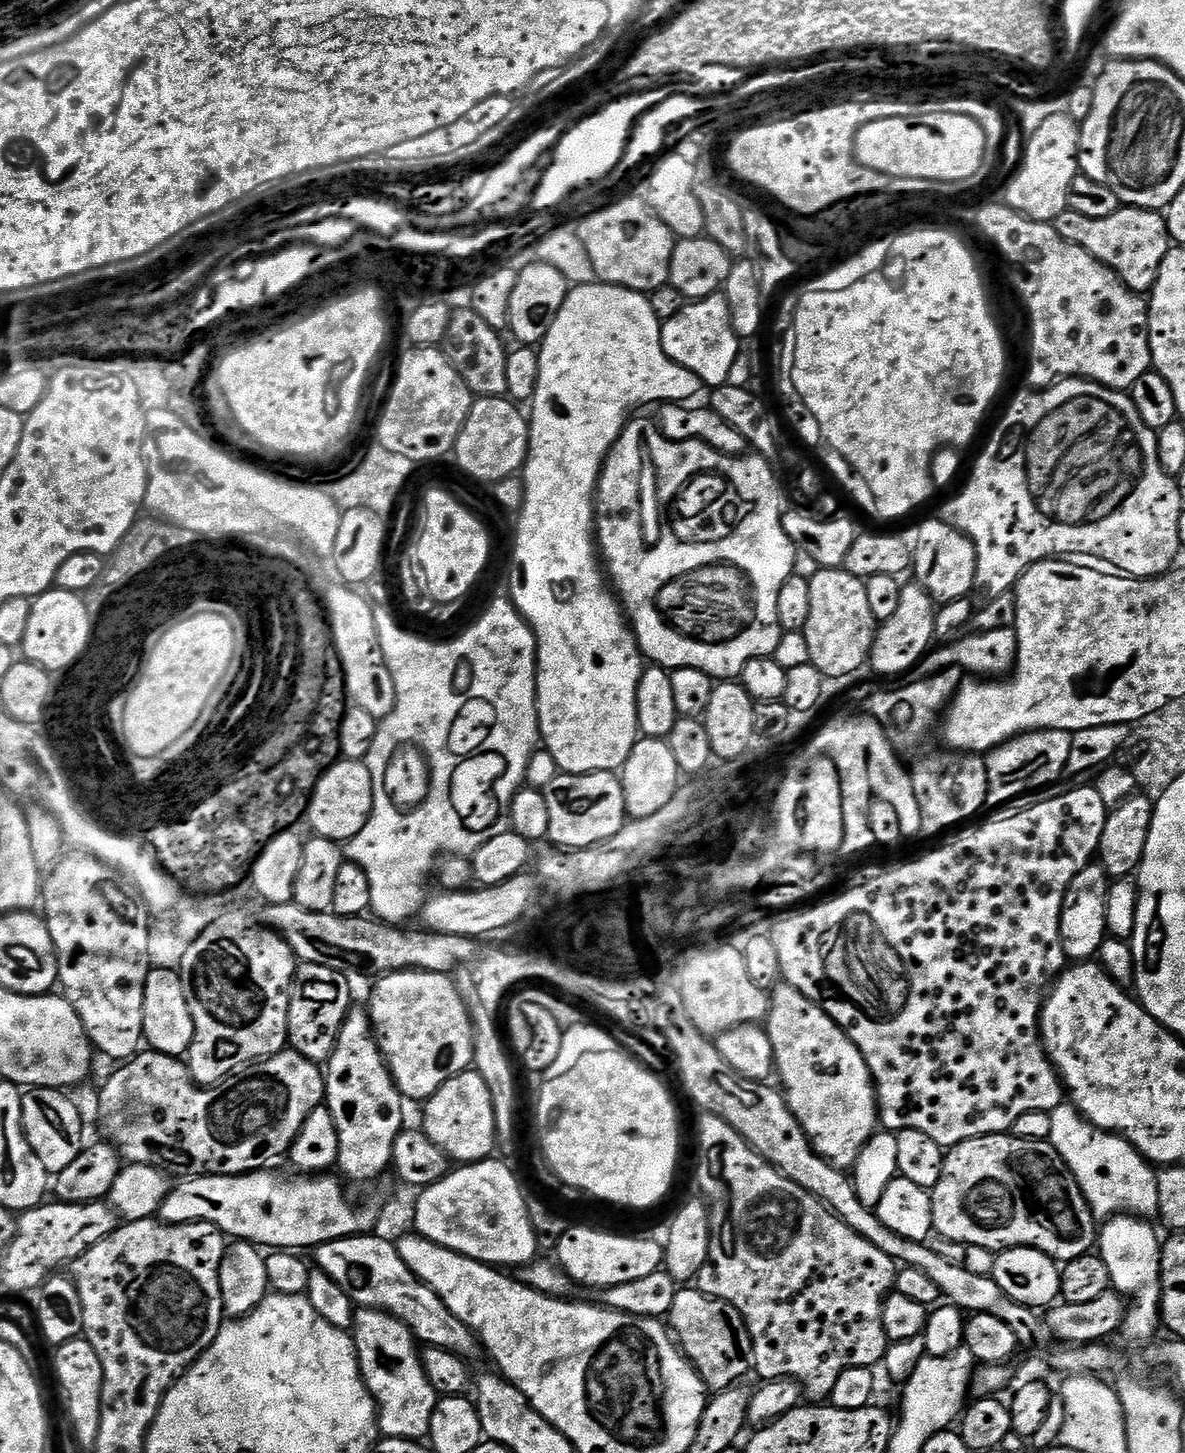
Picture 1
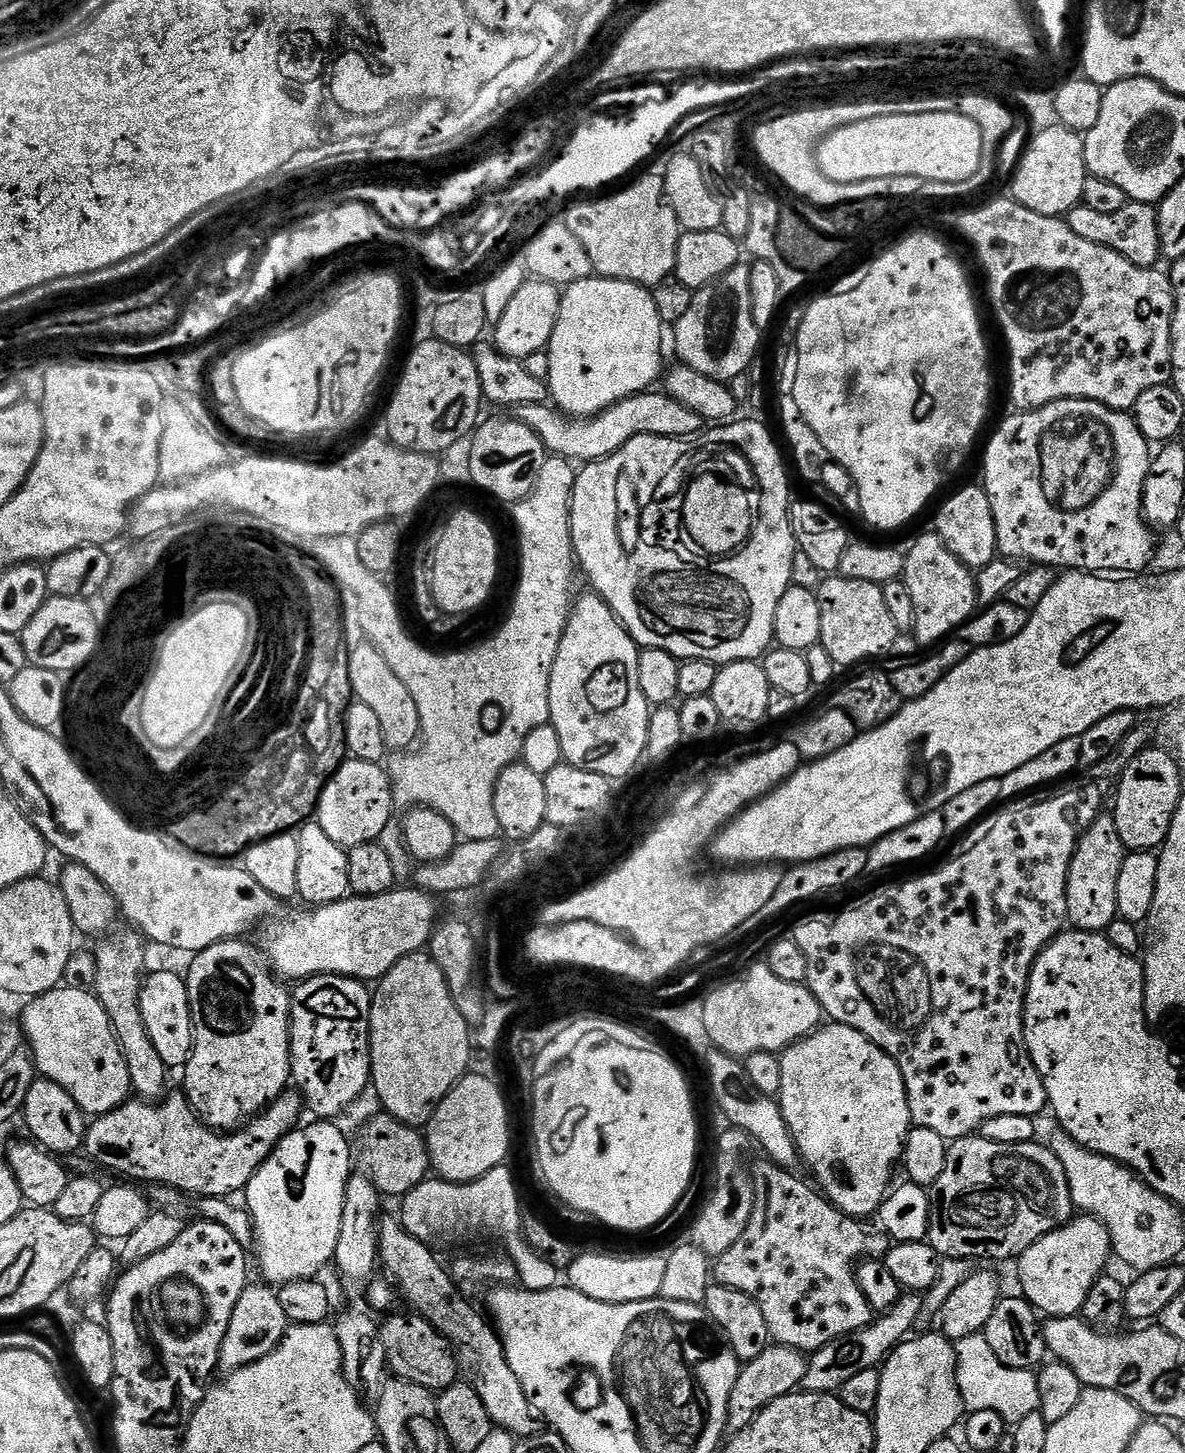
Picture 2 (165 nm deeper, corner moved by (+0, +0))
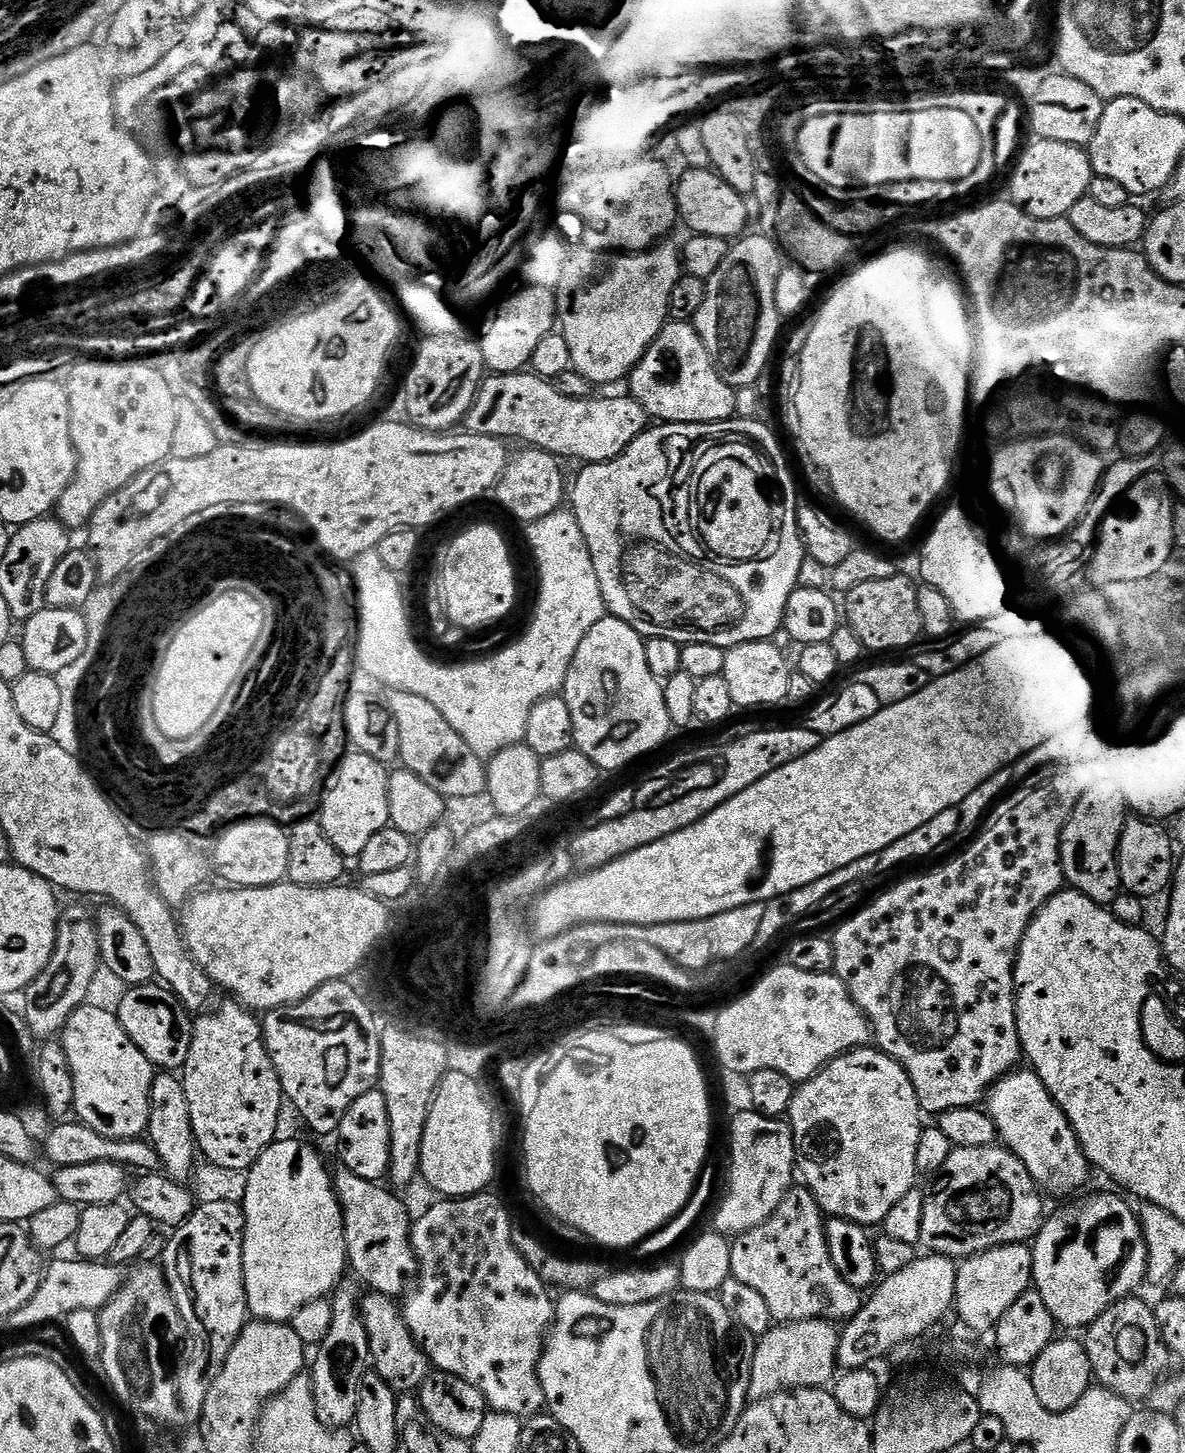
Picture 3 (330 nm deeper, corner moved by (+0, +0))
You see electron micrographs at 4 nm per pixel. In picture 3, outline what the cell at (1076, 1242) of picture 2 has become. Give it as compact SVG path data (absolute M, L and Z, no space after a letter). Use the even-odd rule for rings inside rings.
M1100 1192L1089 1200L1077 1199L1072 1202L1077 1204L1072 1204L1053 1216L1051 1213L1031 1245L1034 1290L1042 1294L1046 1310L1050 1310L1061 1329L1087 1329L1089 1324L1094 1323L1106 1310L1110 1310L1114 1302L1125 1300L1137 1291L1136 1287L1140 1283L1145 1283L1148 1274L1148 1251L1140 1229L1140 1218L1136 1215L1133 1205L1123 1195L1120 1196Z

